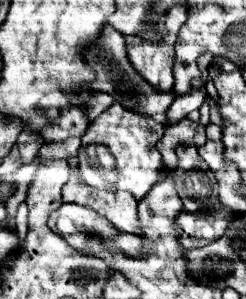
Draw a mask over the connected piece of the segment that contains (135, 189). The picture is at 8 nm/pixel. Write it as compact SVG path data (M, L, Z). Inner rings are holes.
M116 104L116 106L110 106L90 128L92 128L88 132L90 138L94 138L100 144L106 144L112 156L116 158L116 166L120 171L115 174L120 178L117 180L120 184L117 189L128 191L136 200L142 200L148 194L148 190L158 182L160 172L164 168L162 156L156 146L164 136L164 126L154 122L148 116L128 112Z

